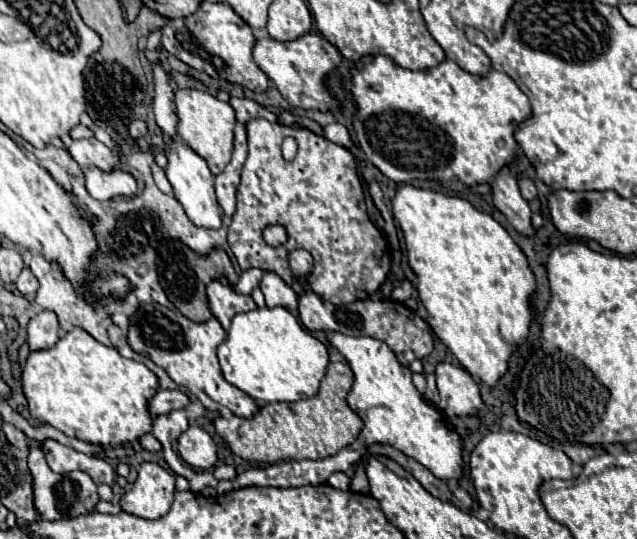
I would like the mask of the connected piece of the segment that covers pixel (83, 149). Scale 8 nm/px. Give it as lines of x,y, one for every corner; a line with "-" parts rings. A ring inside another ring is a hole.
80,139
72,141
70,155
82,167
98,167
102,171
112,171
118,165
118,157
98,139

